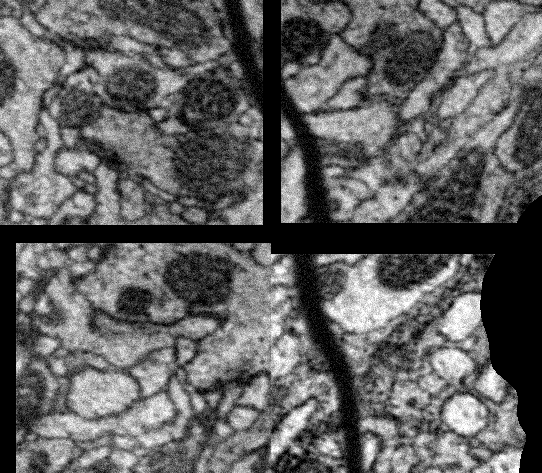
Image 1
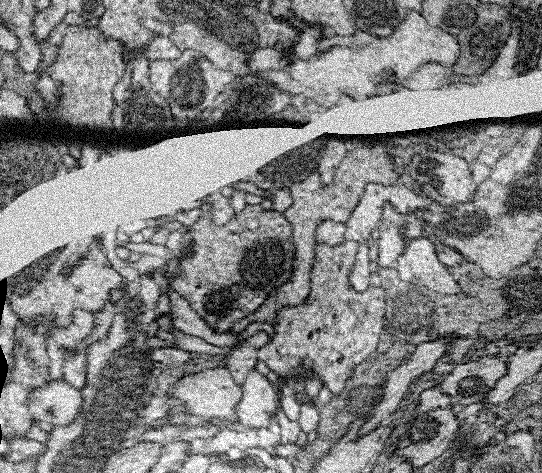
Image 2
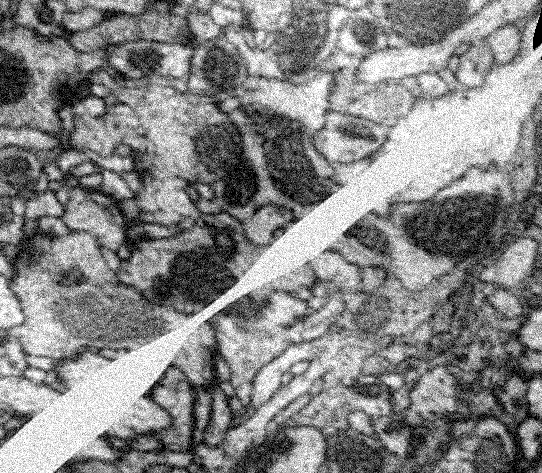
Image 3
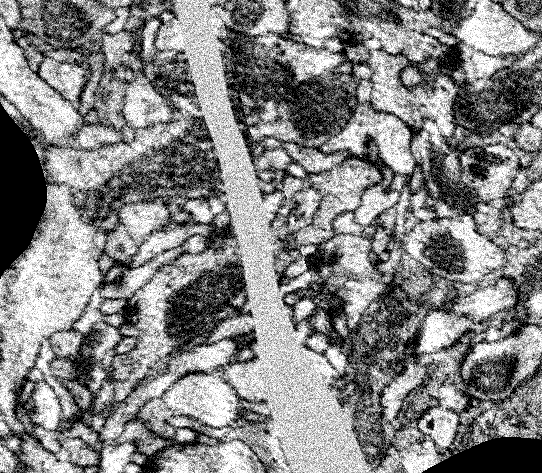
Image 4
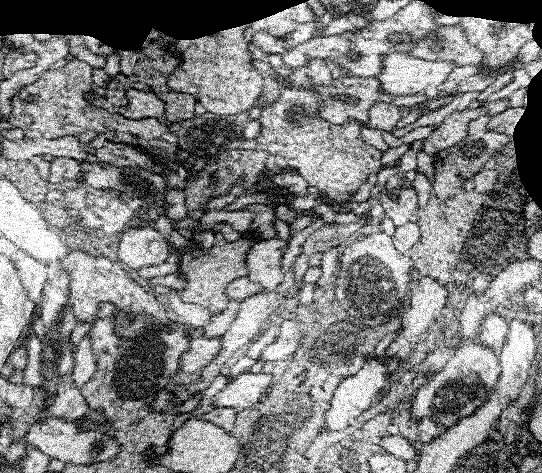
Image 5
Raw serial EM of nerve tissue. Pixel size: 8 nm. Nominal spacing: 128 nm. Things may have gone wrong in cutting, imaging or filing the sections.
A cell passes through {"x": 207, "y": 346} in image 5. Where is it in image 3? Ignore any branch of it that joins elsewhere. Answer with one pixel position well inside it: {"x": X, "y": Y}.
{"x": 178, "y": 395}

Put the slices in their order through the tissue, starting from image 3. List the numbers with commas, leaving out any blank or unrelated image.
3, 1, 2, 4, 5

